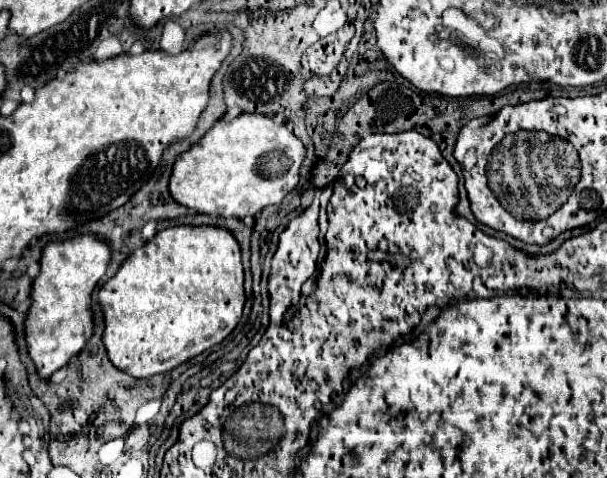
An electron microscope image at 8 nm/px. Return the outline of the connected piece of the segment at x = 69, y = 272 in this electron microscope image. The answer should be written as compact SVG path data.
M84 233L66 241L52 241L44 247L40 259L40 273L32 283L32 305L26 317L28 351L42 379L50 377L54 371L64 367L70 361L70 357L78 355L84 349L86 341L92 337L94 333L94 311L90 309L92 293L98 281L102 279L102 275L106 273L110 259L112 259L112 249L104 239L100 239L94 233Z

